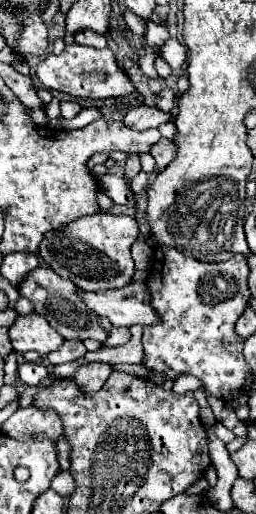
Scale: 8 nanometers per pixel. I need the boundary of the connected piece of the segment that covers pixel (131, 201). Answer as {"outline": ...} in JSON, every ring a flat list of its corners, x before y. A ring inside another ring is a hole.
{"outline":[[103,175,99,177,99,185,101,191,117,205,127,205,133,207,135,205,135,195,133,191,129,191,129,187,125,185,125,181,117,175]]}

